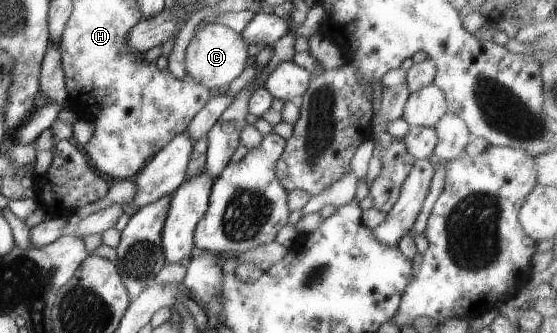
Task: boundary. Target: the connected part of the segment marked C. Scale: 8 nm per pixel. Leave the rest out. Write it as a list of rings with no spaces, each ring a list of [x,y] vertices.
[[[215,22],[201,26],[185,48],[186,73],[208,90],[225,90],[226,85],[229,85],[245,68],[247,46],[241,34],[228,26]]]

